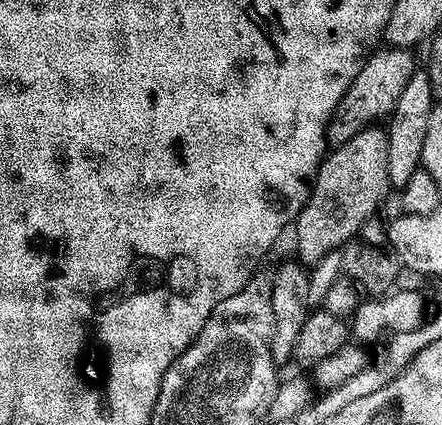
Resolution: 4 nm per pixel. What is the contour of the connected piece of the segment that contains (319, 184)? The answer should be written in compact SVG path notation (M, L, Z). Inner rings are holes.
M362 128L351 140L336 147L317 169L309 199L297 213L297 254L300 265L316 266L333 251L340 251L358 237L361 225L372 216L377 205L391 190L387 176L387 140L384 129Z

